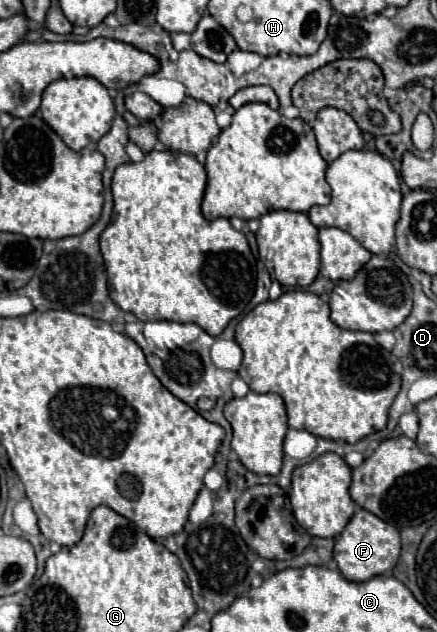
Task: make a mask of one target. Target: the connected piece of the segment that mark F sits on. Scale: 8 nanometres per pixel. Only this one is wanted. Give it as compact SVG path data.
M357 508L349 524L343 528L343 532L335 538L335 548L333 548L333 560L337 562L339 572L349 580L349 582L365 582L373 576L379 576L387 570L391 570L397 564L401 552L401 540L399 540L399 530L393 528L391 524L383 522L369 510Z

